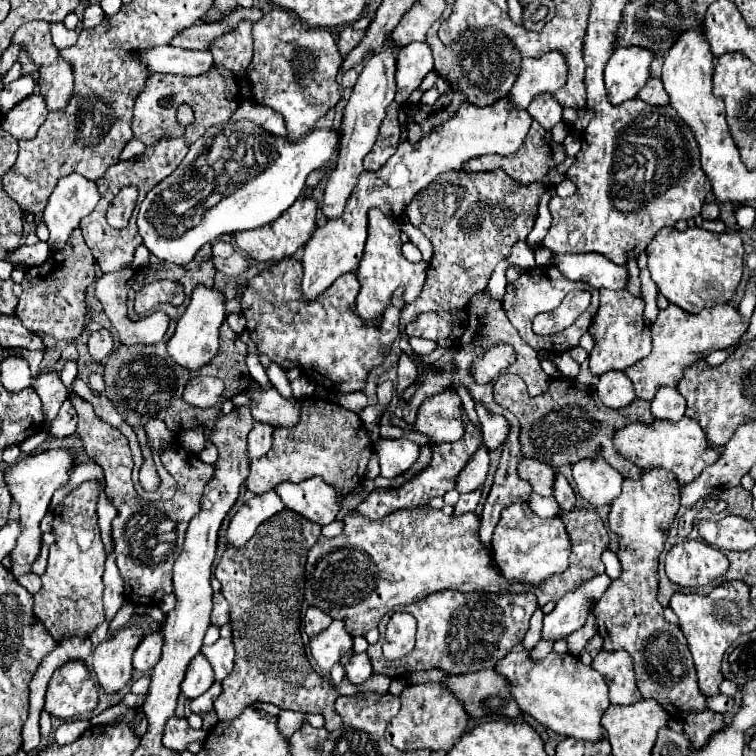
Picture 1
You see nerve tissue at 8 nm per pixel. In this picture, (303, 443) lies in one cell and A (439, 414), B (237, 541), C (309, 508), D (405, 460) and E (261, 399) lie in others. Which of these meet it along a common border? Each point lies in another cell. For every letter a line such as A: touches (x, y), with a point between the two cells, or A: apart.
A: apart
B: touches (263, 492)
C: touches (310, 478)
D: touches (373, 449)
E: touches (295, 422)

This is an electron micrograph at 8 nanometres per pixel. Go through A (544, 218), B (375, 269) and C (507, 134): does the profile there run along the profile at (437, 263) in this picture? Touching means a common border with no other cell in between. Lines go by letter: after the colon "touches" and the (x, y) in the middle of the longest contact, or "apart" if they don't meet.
A: touches (537, 214)
B: touches (423, 288)
C: touches (428, 186)

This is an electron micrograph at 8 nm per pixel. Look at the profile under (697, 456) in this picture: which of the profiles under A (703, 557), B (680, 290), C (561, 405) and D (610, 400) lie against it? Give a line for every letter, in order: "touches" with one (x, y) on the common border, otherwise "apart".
A: apart
B: apart
C: touches (618, 449)
D: apart

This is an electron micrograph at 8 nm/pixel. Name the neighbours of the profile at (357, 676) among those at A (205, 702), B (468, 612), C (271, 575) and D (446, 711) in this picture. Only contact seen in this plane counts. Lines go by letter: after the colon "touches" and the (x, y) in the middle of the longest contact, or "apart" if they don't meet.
A: apart
B: touches (371, 661)
C: touches (360, 683)
D: apart

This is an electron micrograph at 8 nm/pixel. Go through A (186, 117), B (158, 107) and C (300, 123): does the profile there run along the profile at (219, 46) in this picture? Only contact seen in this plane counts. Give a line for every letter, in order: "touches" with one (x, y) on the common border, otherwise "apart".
A: apart
B: touches (226, 68)
C: touches (252, 47)

